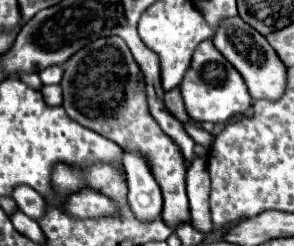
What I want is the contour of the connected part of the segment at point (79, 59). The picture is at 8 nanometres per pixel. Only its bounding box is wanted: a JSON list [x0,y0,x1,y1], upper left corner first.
[60,37,190,227]

